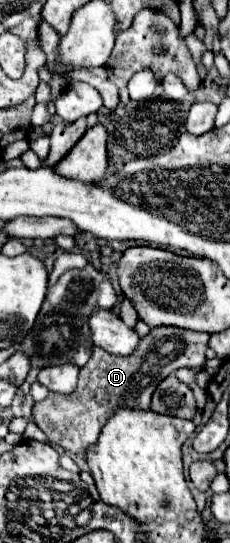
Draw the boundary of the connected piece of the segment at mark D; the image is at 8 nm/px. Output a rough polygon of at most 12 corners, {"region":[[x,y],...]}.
{"region":[[152,328],[132,356],[94,346],[76,392],[32,406],[72,454],[116,406],[150,408],[156,386],[206,364],[208,334]]}

